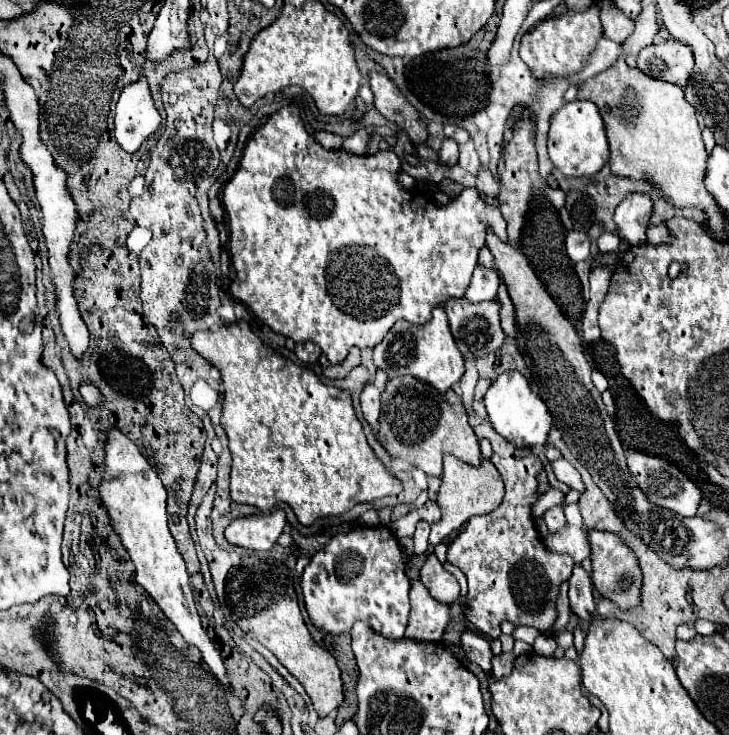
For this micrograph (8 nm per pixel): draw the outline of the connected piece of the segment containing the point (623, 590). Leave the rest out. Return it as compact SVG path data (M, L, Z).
M588 532L588 542L592 548L592 582L602 598L612 600L620 610L632 610L640 604L642 570L638 566L636 554L624 544L624 540L614 532Z

